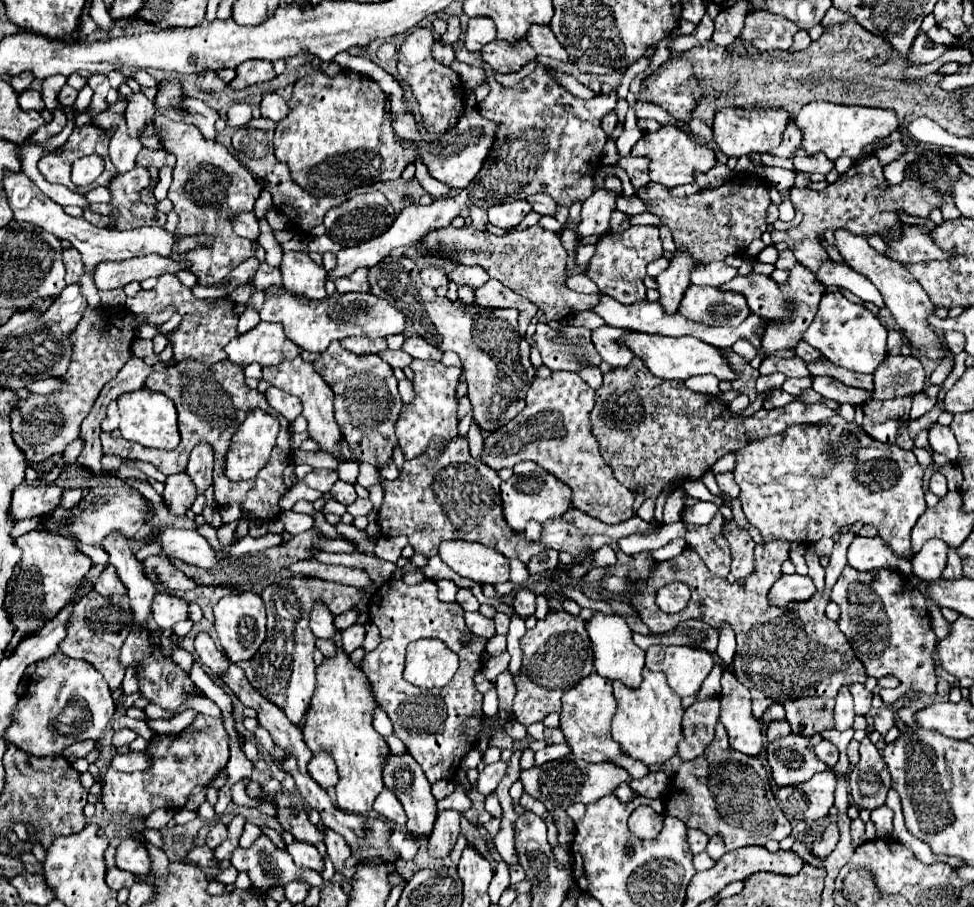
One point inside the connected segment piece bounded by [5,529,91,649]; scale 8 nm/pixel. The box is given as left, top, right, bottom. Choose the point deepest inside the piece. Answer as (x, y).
(50, 569)

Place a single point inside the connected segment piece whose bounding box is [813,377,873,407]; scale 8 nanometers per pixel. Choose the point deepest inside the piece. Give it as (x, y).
(827, 387)

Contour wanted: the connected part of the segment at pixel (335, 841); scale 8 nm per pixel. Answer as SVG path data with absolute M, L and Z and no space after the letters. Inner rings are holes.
M323 829L325 835L325 845L327 845L327 855L333 861L335 867L343 867L345 859L351 857L351 847L347 845L347 841L343 839L343 835L331 831L331 829Z

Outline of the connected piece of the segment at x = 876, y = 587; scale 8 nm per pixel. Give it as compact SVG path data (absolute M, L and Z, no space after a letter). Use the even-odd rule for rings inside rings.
M845 565L841 577L831 589L831 601L841 609L839 629L847 635L847 641L853 647L855 657L863 663L869 677L893 675L909 689L935 693L935 667L931 653L935 649L935 633L929 623L929 611L923 595L903 595L903 577L899 573L883 571L855 571ZM891 619L891 637L889 631Z

